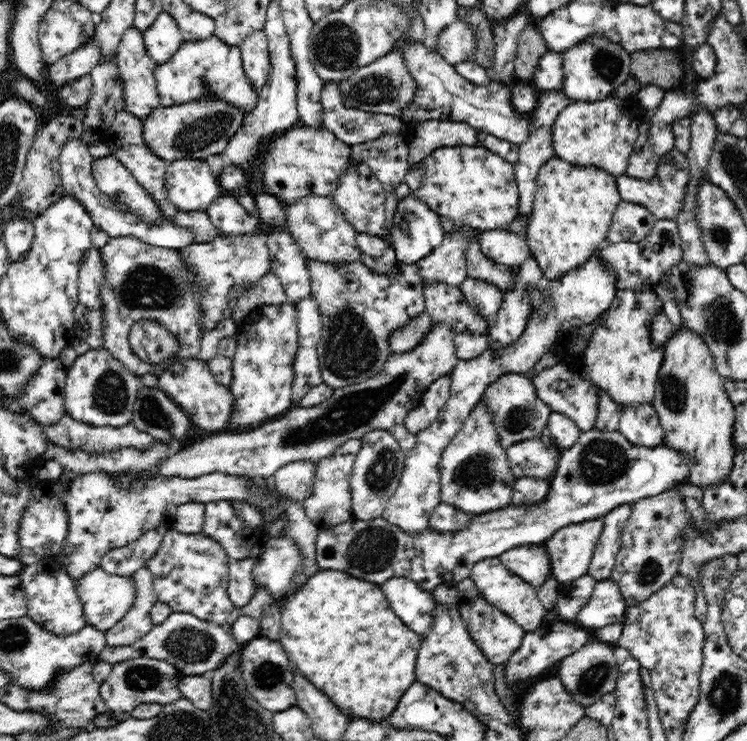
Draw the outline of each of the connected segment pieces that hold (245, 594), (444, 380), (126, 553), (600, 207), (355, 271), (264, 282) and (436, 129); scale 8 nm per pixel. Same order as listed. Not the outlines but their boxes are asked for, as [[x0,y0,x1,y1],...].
[[228,558,255,608],[403,376,451,434],[99,528,165,575],[525,157,621,283],[307,258,425,389],[232,272,286,326],[408,120,481,167]]

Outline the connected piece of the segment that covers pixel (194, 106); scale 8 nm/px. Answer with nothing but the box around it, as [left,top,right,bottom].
[143,96,248,162]

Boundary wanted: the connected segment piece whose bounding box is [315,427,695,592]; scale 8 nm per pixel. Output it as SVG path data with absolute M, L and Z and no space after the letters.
M596 427L581 432L576 444L562 449L558 468L548 480L546 496L533 505L508 505L500 510L474 515L470 524L456 534L438 532L431 527L416 534L406 534L398 526L386 522L382 517L373 519L352 518L329 529L319 529L315 542L315 561L319 569L332 569L348 573L354 578L382 585L390 578L404 577L418 583L427 591L434 591L442 583L458 584L470 576L471 568L482 559L499 557L514 547L544 544L557 530L579 522L602 518L610 510L622 504L632 504L641 498L654 496L687 481L695 463L684 453L660 445L654 448L634 446L617 430L598 430Z

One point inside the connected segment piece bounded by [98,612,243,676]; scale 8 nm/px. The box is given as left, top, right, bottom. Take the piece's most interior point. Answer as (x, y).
(197, 647)

